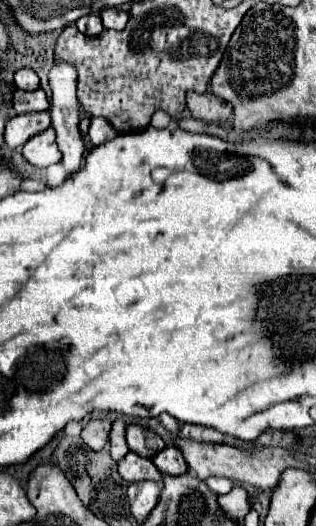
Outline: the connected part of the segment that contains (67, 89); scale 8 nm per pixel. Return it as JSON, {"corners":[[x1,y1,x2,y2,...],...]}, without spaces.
{"corners":[[54,63,50,71,52,87,52,127,56,131,56,143,62,153,62,165,70,177,82,165,84,143,78,131,78,101,76,101,76,73,66,63]]}

